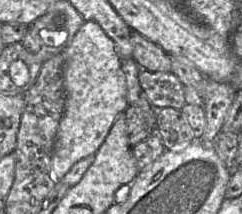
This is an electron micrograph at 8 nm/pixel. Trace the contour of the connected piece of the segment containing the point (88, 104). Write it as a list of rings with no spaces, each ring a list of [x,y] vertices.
[[[84,21],[62,55],[65,105],[58,126],[52,156],[52,173],[56,180],[61,180],[71,167],[81,159],[95,155],[116,118],[129,105],[125,76],[121,69],[122,58],[118,54],[114,42],[99,24],[94,21]]]

